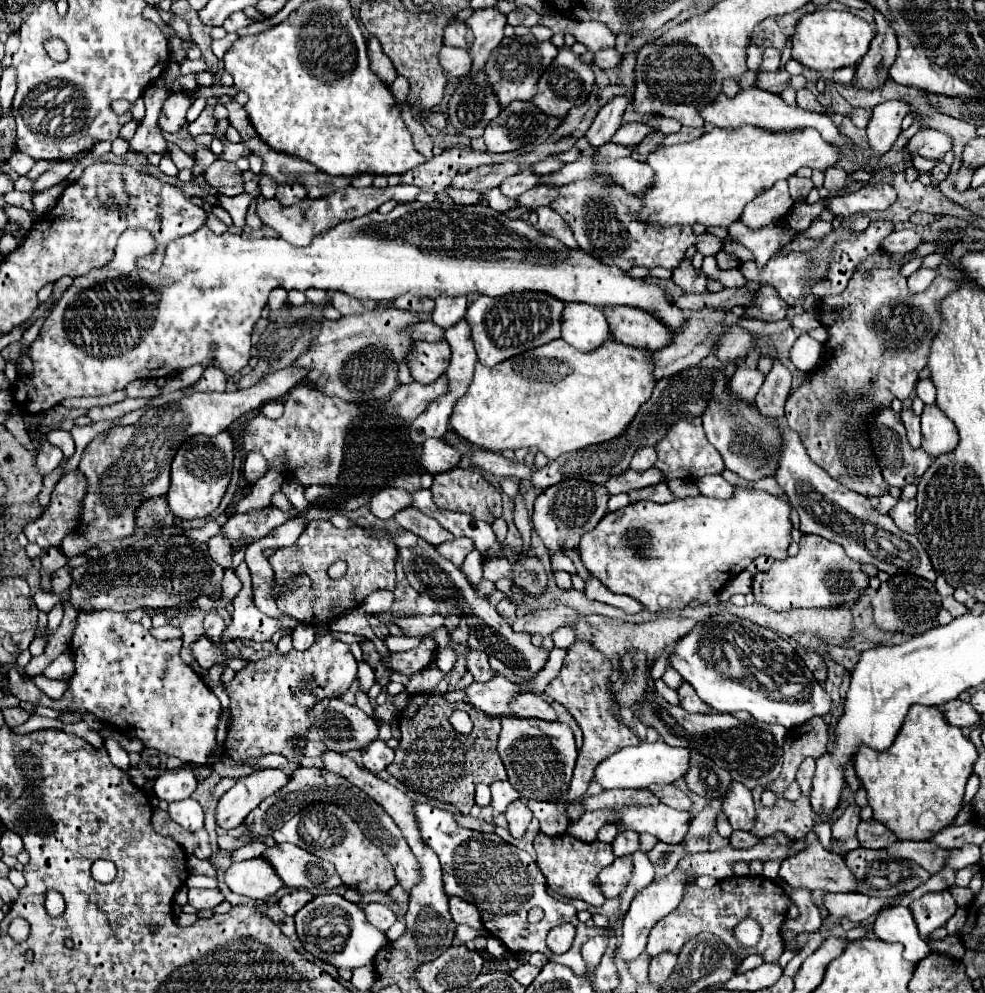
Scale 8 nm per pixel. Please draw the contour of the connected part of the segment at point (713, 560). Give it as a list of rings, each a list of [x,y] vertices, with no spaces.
[[[739,487],[729,499],[709,499],[703,495],[673,499],[671,503],[635,501],[619,511],[607,513],[601,523],[581,537],[581,559],[589,573],[601,579],[615,593],[625,593],[637,599],[647,611],[659,613],[665,609],[683,609],[691,601],[707,603],[719,595],[721,587],[759,555],[785,559],[791,543],[791,503],[787,495],[771,495],[753,487]]]

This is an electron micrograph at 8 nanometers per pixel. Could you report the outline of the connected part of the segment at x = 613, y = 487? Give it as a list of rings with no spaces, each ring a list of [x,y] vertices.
[[[651,467],[649,471],[625,471],[621,475],[615,475],[611,477],[607,483],[603,483],[607,487],[607,491],[611,495],[617,495],[617,493],[625,493],[629,489],[641,489],[641,487],[649,487],[649,485],[657,485],[665,481],[665,475],[661,475],[661,471],[657,471],[655,467]]]

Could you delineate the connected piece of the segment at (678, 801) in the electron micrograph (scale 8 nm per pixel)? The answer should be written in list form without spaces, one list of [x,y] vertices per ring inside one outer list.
[[[653,785],[649,789],[659,795],[661,803],[665,803],[665,805],[677,809],[677,811],[689,811],[691,809],[693,801],[689,799],[689,795],[675,785]]]

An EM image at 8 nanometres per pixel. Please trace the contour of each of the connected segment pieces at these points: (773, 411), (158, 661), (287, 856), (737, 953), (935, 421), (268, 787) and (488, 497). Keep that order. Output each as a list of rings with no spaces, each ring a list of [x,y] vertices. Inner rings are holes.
[[[779,361],[773,363],[771,373],[765,377],[765,383],[761,385],[761,389],[757,393],[757,399],[755,399],[757,411],[765,417],[783,419],[783,405],[789,395],[789,389],[791,389],[789,369],[785,365],[781,365]]]
[[[97,611],[78,615],[70,648],[74,656],[75,672],[69,679],[69,689],[59,701],[49,699],[35,683],[23,681],[17,669],[9,669],[7,673],[11,693],[21,701],[29,701],[33,705],[45,705],[59,711],[93,713],[103,723],[115,725],[123,735],[141,739],[145,747],[153,747],[157,751],[163,751],[165,755],[175,755],[183,763],[207,765],[207,761],[213,757],[217,749],[215,725],[219,721],[217,715],[221,715],[221,705],[219,699],[201,681],[201,677],[181,661],[181,639],[159,641],[149,631],[145,631],[141,623],[131,623],[123,613]]]
[[[291,843],[267,847],[261,859],[265,859],[271,867],[275,867],[275,873],[287,887],[311,891],[311,889],[335,889],[343,885],[331,863]]]
[[[731,877],[731,879],[717,881],[717,885],[713,885],[711,889],[701,889],[699,885],[691,883],[687,887],[687,893],[683,895],[681,903],[675,907],[675,911],[671,911],[671,915],[663,917],[651,929],[649,941],[647,941],[647,953],[651,959],[661,955],[663,951],[671,951],[673,955],[679,955],[681,947],[689,939],[699,935],[701,931],[711,931],[713,935],[717,935],[719,939],[723,939],[731,947],[737,963],[743,961],[751,953],[761,955],[765,963],[777,963],[781,957],[781,951],[785,949],[783,923],[785,923],[785,913],[791,905],[793,905],[793,901],[781,891],[775,893],[775,883],[771,879],[765,879],[765,877]],[[743,917],[757,919],[761,929],[763,929],[763,935],[755,947],[743,949],[733,939],[733,927]]]
[[[925,405],[923,415],[921,415],[921,435],[923,435],[921,447],[931,457],[949,453],[959,443],[955,425],[941,413],[937,405]]]
[[[253,769],[253,773],[239,777],[235,781],[235,785],[217,803],[217,823],[223,829],[237,827],[239,823],[243,823],[243,819],[249,815],[249,811],[253,811],[263,799],[267,799],[269,795],[273,795],[275,791],[285,787],[289,783],[289,779],[291,779],[291,775],[285,773],[283,769]]]
[[[451,469],[449,473],[439,473],[433,477],[433,501],[437,503],[439,509],[447,511],[461,511],[461,513],[471,513],[475,519],[493,523],[501,515],[501,493],[483,479],[481,473],[475,469]]]

